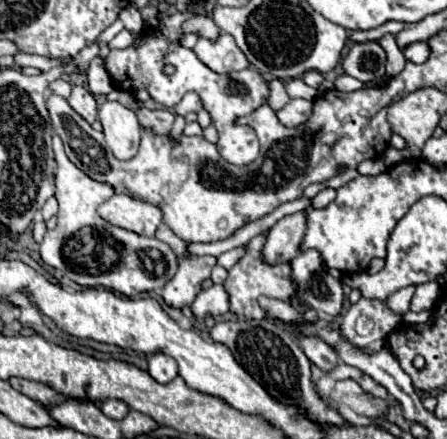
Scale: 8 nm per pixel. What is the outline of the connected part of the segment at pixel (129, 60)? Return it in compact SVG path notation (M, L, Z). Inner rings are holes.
M157 29L147 31L139 47L127 47L123 51L113 49L105 61L105 67L117 87L125 91L135 91L139 87L145 87L157 103L169 109L179 103L179 97L183 97L189 91L195 91L201 97L203 109L209 111L213 127L219 131L217 149L221 157L235 165L247 165L259 155L259 139L253 133L253 127L237 123L239 117L247 117L249 113L265 105L269 99L269 83L259 75L257 69L249 67L243 71L233 71L231 75L219 75L209 67L205 67L191 49L167 43L161 31ZM165 61L175 65L173 75L165 75L161 71Z

